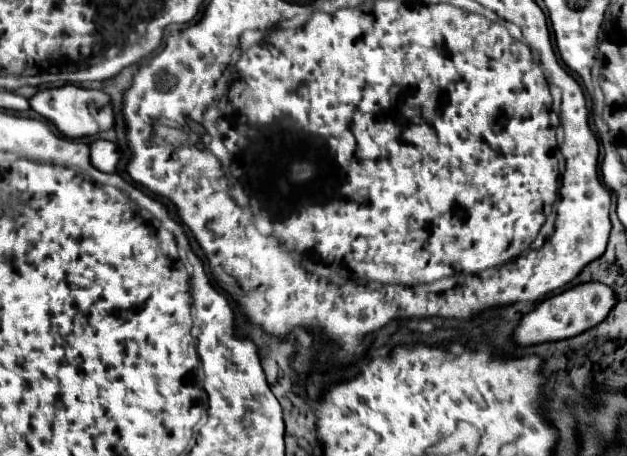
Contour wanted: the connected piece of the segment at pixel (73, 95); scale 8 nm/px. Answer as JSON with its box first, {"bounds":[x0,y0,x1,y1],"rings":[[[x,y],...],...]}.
{"bounds":[30,84,114,138],"rings":[[[66,84],[60,88],[48,88],[40,90],[30,98],[30,108],[52,122],[64,136],[68,138],[80,138],[80,136],[92,136],[102,130],[112,128],[114,124],[114,112],[110,106],[110,98],[102,90],[86,90],[74,84]]]}

